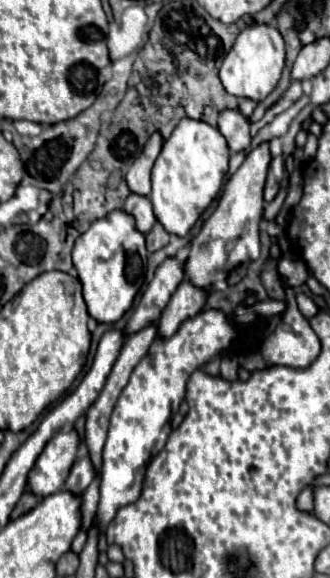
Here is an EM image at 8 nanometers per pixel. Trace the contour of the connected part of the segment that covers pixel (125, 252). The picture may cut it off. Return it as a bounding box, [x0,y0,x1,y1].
[73,209,147,323]

